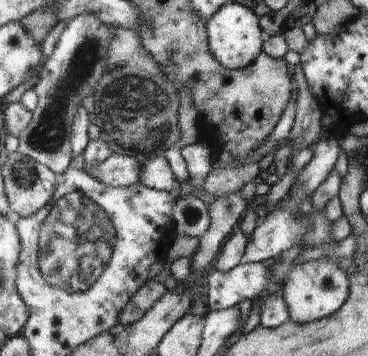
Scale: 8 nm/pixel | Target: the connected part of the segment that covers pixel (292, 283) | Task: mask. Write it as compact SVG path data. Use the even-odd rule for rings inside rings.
M328 257L311 259L299 264L292 264L291 272L283 278L281 284L283 300L288 304L289 319L297 324L313 323L333 315L348 300L351 281L344 268L339 268Z

